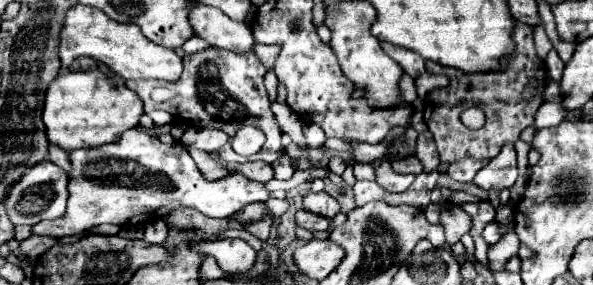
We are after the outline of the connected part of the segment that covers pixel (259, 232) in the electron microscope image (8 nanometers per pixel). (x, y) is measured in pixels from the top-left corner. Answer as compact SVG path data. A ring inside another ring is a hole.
M265 214L261 220L257 222L247 222L245 224L245 230L253 236L257 236L259 240L267 240L269 238L269 230L271 230L271 224L273 224L273 214Z

